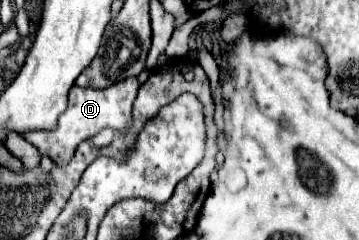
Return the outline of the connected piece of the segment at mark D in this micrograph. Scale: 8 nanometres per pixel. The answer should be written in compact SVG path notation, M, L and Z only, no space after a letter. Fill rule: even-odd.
M128 77L106 89L82 89L82 87L74 85L70 91L68 109L58 119L58 129L30 131L24 137L32 145L36 145L42 155L48 155L56 165L62 167L64 163L68 163L68 159L72 159L78 143L82 143L84 139L90 139L92 135L100 133L106 127L120 131L120 133L124 133L132 127L132 103L136 99L138 87L140 87L140 83L136 77Z

